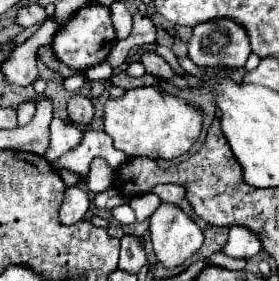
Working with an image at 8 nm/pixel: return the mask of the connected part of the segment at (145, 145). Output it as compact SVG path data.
M156 87L128 89L118 99L108 99L104 105L104 131L114 139L114 147L128 157L176 159L184 155L202 129L202 113Z

